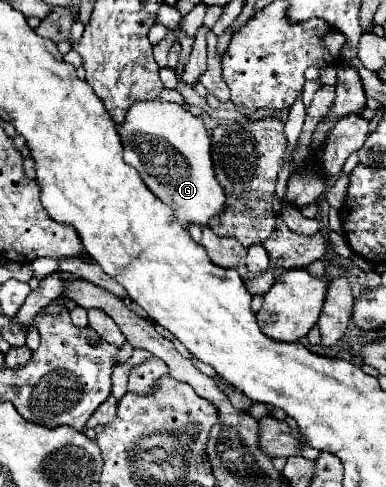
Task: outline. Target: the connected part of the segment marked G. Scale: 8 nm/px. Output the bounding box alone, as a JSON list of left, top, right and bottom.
[120,101,226,227]

